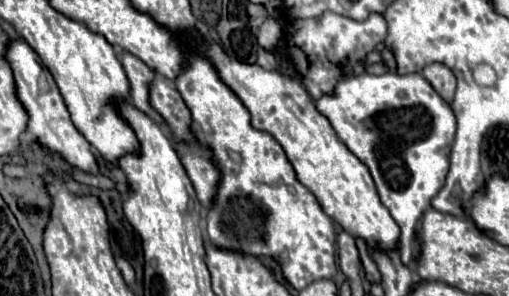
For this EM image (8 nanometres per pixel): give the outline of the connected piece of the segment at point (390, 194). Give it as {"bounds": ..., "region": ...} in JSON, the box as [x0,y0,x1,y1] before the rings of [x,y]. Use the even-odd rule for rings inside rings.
{"bounds":[316,73,456,263],"region":[[[364,73],[338,83],[334,95],[324,95],[316,101],[318,111],[328,117],[336,135],[344,145],[370,169],[382,203],[392,213],[400,227],[400,257],[402,263],[414,263],[414,233],[416,225],[430,207],[430,201],[444,187],[448,173],[450,147],[456,135],[456,115],[452,107],[434,91],[420,75]],[[380,127],[398,127],[398,141],[384,135]]]}

